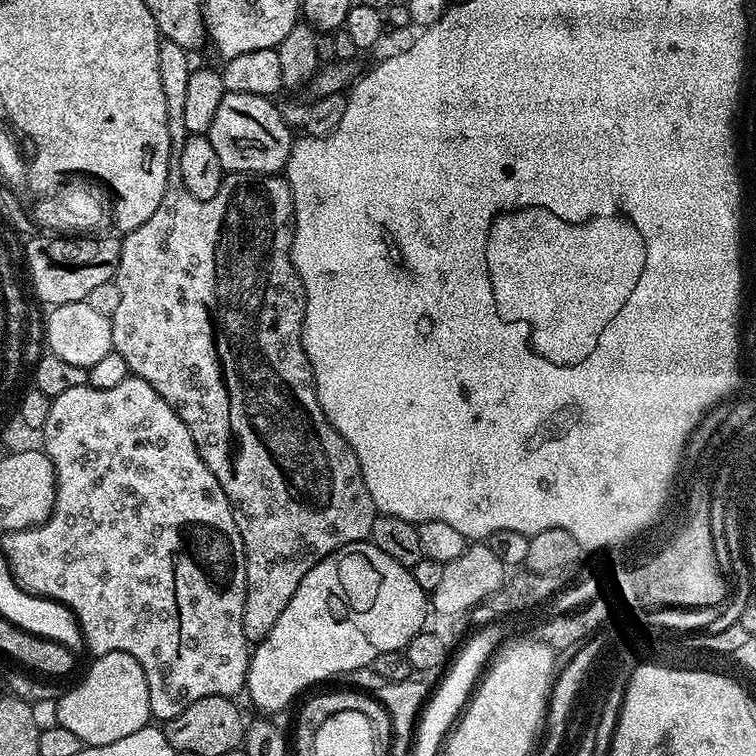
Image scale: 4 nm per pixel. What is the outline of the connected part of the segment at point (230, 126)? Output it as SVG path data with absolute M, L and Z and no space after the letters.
M225 92L214 114L214 122L210 122L210 130L206 134L210 146L214 146L214 151L218 153L218 162L222 162L225 173L250 172L254 176L270 176L283 173L287 169L294 133L288 129L283 114L272 103L269 97L258 94Z

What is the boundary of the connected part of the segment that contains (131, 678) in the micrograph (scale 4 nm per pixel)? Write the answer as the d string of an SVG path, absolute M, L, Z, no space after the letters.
M125 652L97 656L91 662L88 673L69 692L60 696L55 705L55 723L66 726L66 730L78 734L85 746L93 748L118 742L118 738L126 738L134 734L134 730L149 727L152 711L142 666Z

